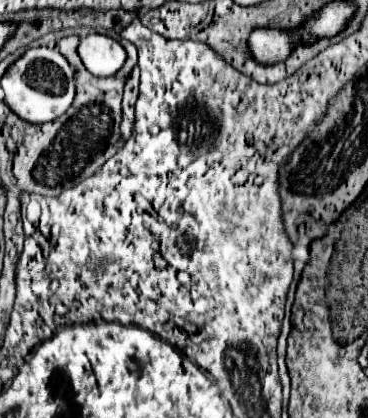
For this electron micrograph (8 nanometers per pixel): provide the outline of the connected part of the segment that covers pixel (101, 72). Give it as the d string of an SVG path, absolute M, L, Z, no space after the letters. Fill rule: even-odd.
M91 33L81 39L79 55L81 55L85 67L95 77L115 75L127 59L127 53L119 41L115 41L107 35L99 35L99 33Z

